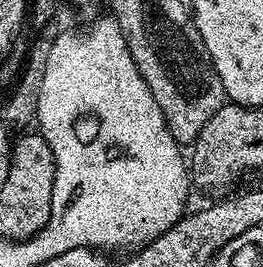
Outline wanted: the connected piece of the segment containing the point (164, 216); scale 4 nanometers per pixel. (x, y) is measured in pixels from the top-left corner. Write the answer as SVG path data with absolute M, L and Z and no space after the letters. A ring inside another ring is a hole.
M100 19L85 35L77 33L72 39L59 35L54 45L50 45L34 123L46 145L50 145L56 162L50 221L35 237L42 249L50 249L62 237L64 245L70 245L70 249L136 249L142 241L158 238L185 214L184 202L190 188L185 152L184 155L180 152L183 151L181 144L170 133L162 109L158 109L158 101L154 101L154 93L150 93L138 65L134 65L134 57L130 57L130 49L115 19ZM112 211L124 211L120 235L112 235L112 223L108 220Z

